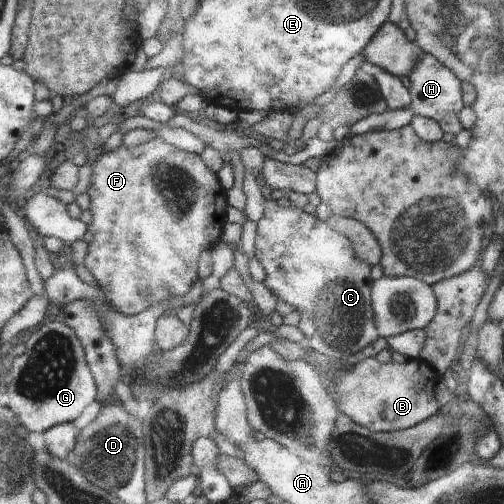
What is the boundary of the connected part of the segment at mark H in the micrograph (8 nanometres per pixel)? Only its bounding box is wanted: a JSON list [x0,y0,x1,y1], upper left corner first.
[405,51,464,136]

